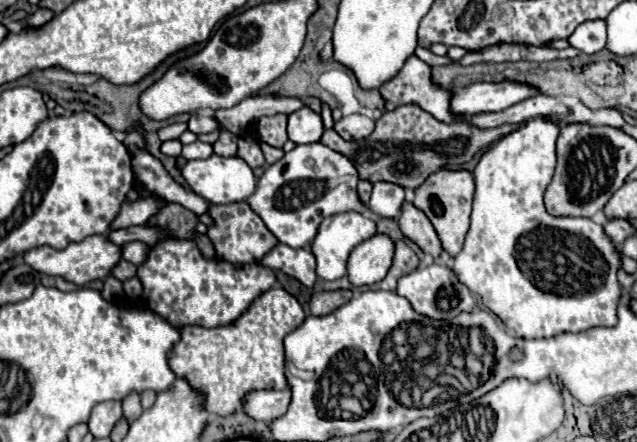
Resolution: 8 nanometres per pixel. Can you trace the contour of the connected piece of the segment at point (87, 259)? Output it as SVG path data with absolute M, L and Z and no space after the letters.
M92 235L86 237L78 243L68 245L62 251L56 251L52 247L36 247L24 253L24 261L36 269L38 273L46 273L46 275L54 275L54 277L62 277L66 281L72 281L76 285L84 285L96 279L106 279L110 269L120 261L120 247L110 243L108 237L104 235Z

